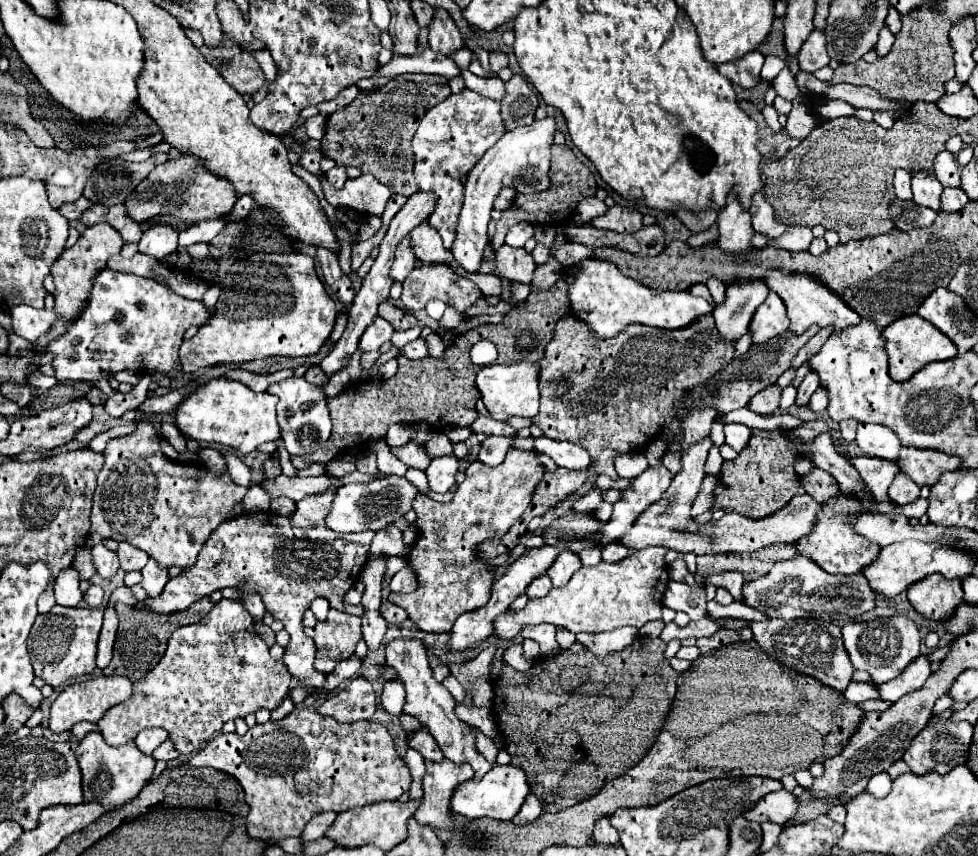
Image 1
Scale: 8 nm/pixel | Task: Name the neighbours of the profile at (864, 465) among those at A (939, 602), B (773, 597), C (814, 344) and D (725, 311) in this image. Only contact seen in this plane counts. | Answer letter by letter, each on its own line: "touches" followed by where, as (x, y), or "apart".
A: apart
B: apart
C: apart
D: apart

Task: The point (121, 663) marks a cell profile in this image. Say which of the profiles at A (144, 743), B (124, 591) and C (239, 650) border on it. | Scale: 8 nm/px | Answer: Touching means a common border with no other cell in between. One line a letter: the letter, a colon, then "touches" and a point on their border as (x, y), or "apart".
A: apart
B: touches (124, 603)
C: touches (161, 657)

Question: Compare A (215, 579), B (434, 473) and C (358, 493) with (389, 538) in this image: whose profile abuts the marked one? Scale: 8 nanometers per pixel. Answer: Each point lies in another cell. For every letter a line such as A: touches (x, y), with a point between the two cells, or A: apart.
A: touches (369, 545)
B: apart
C: touches (383, 527)

